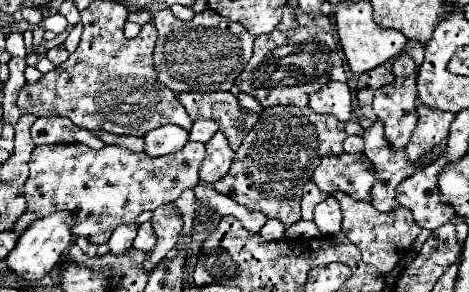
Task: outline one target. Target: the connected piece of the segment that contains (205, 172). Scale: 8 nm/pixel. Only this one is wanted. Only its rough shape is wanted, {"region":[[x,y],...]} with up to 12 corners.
{"region":[[215,132],[199,180],[213,184],[229,172],[235,154]]}

